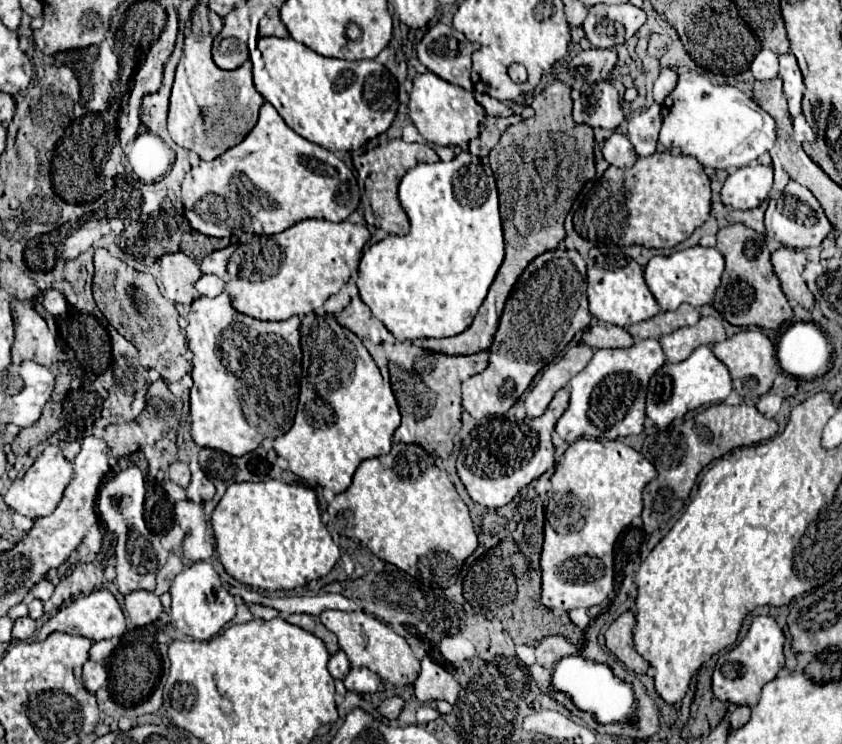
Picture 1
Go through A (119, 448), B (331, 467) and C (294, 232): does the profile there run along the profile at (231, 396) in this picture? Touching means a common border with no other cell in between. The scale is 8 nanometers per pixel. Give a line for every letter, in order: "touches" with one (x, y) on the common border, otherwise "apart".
A: apart
B: touches (300, 381)
C: touches (253, 316)

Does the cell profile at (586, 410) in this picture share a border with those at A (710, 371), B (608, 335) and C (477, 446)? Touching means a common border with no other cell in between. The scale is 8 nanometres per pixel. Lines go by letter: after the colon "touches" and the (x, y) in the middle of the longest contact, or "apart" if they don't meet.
A: touches (648, 385)
B: touches (616, 347)
C: touches (567, 406)

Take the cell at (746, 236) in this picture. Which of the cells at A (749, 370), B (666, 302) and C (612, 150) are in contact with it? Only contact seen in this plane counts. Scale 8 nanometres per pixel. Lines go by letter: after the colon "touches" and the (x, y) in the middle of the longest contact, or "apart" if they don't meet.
A: touches (758, 327)
B: touches (722, 272)
C: apart

